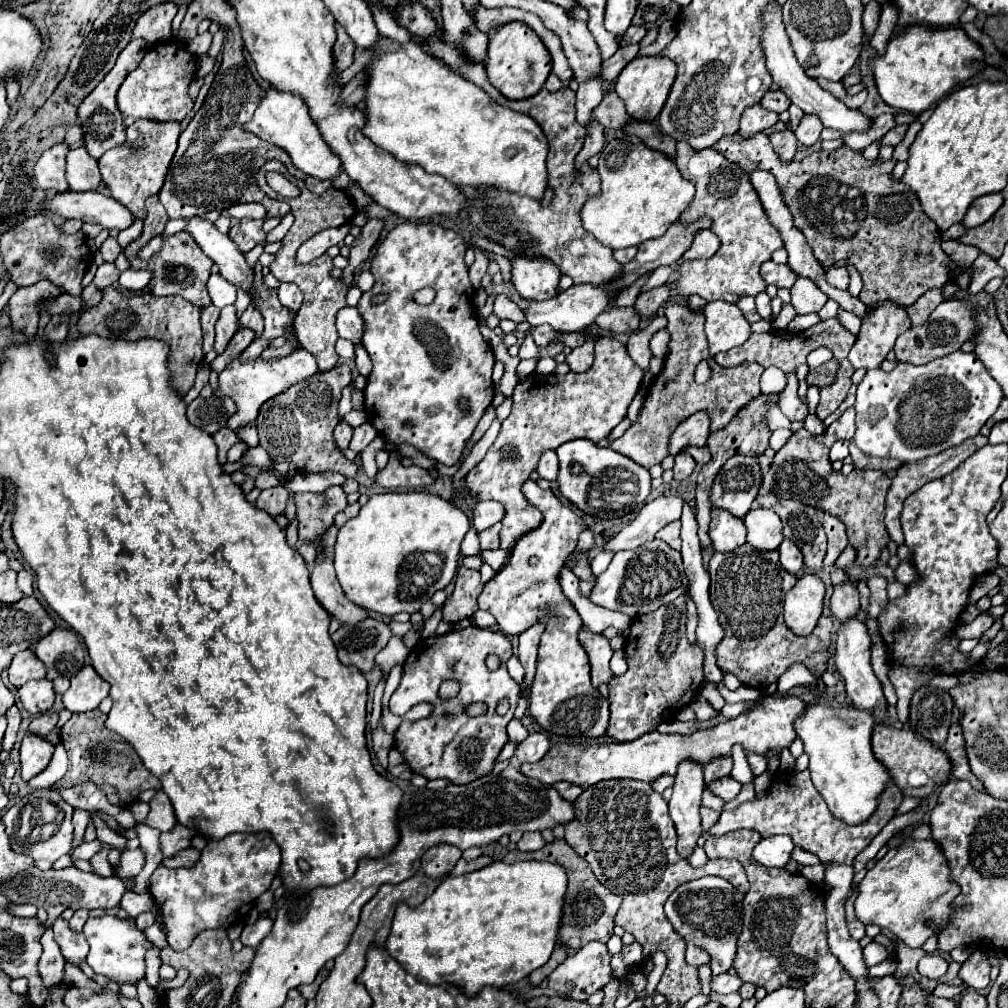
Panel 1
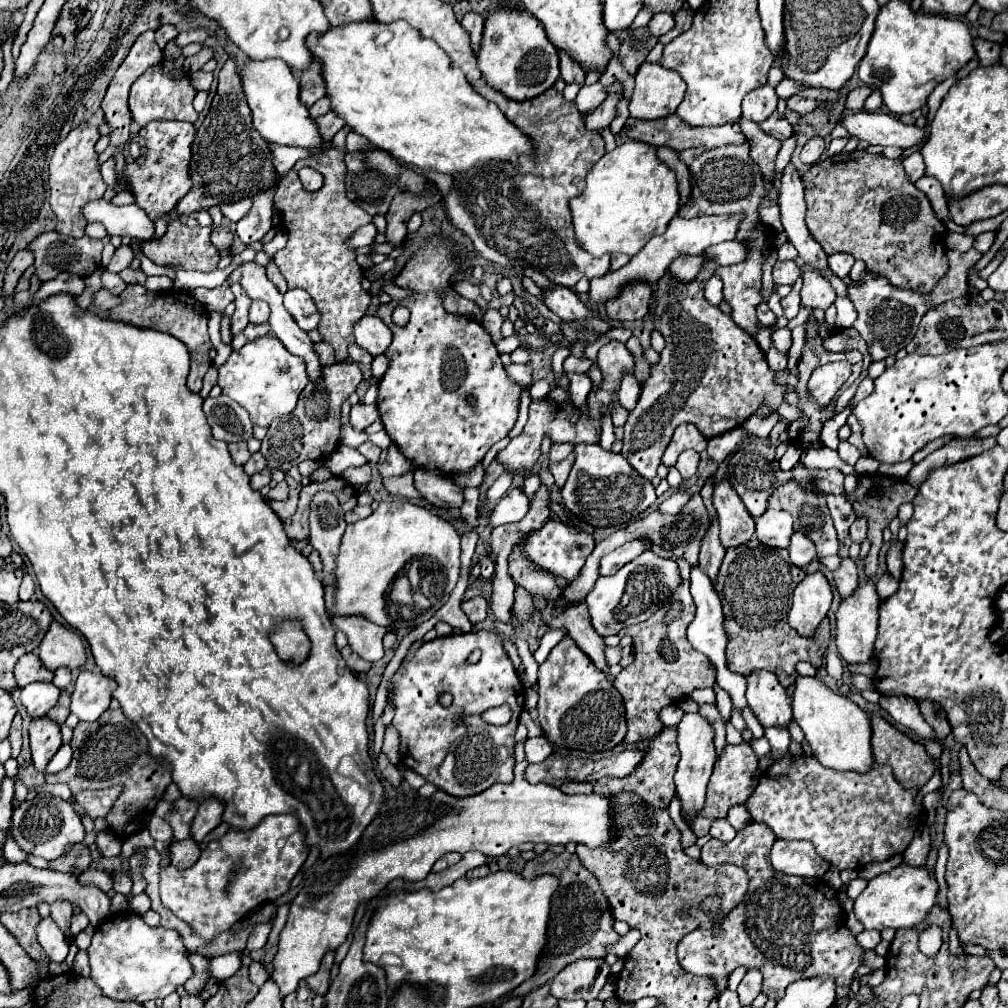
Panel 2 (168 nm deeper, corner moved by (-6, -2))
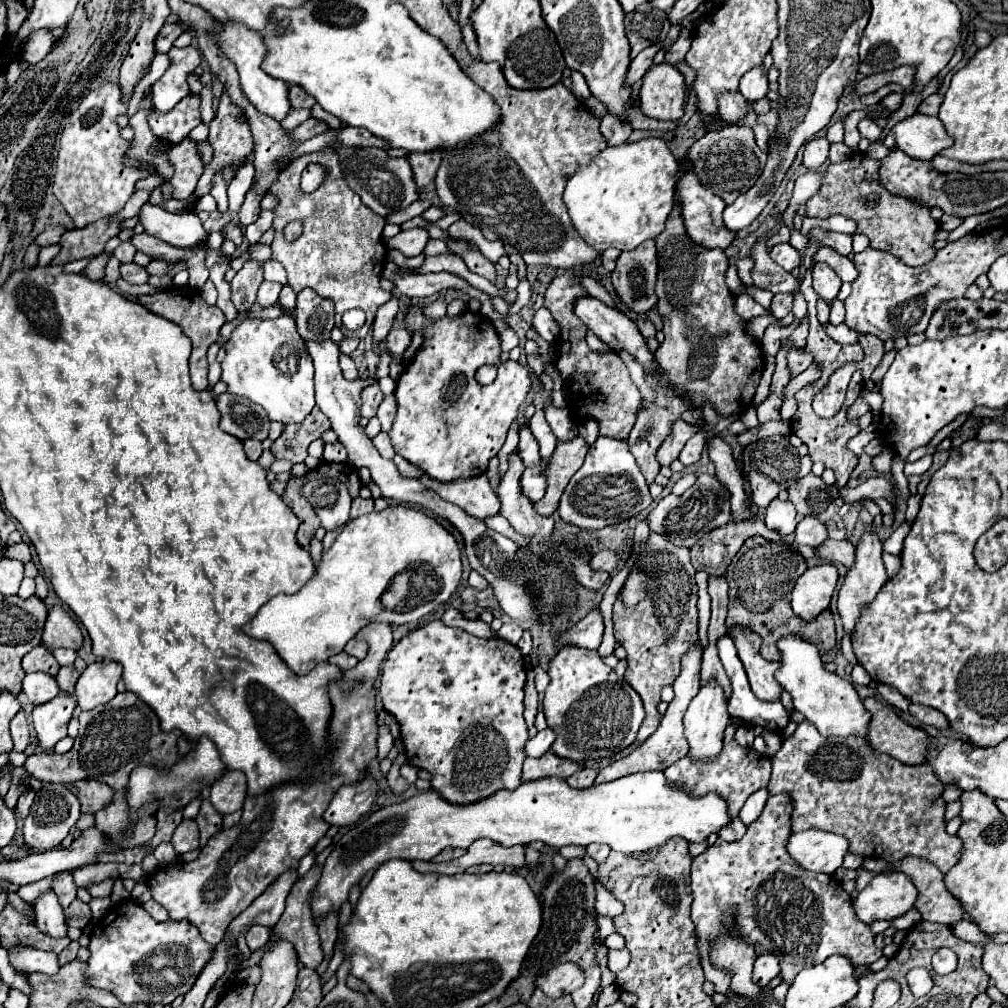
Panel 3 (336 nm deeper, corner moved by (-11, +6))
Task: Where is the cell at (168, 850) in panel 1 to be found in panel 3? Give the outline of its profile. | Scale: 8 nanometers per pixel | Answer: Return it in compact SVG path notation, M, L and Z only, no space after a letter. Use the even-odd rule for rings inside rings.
M225 772L217 784L211 786L211 804L219 814L233 814L243 806L245 800L245 774L243 772Z

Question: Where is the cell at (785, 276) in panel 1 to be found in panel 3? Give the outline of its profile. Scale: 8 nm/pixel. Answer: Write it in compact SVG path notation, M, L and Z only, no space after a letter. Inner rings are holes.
M785 242L785 244L775 244L773 250L771 250L771 256L773 256L773 260L775 260L781 268L785 268L787 272L799 268L799 264L801 264L799 252L797 252L791 244L787 244L787 242Z

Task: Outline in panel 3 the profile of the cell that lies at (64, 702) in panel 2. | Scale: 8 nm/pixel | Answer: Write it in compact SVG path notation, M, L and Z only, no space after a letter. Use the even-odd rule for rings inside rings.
M75 666L61 668L59 674L57 674L59 690L61 690L61 692L67 692L67 694L73 694L73 692L75 692L75 684L77 684L77 680L79 680L79 672L75 670Z

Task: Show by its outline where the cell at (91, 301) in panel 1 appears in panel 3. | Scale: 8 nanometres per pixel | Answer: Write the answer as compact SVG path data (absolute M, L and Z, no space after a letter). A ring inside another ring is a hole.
M133 262L131 264L121 264L119 270L121 270L121 278L131 282L131 284L145 284L147 278L149 278L149 274L141 266L137 266Z

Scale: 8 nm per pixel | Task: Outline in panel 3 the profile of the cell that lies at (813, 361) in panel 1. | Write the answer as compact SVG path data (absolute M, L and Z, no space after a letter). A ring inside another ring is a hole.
M833 300L833 306L830 309L829 322L831 324L841 324L845 320L845 306L841 300Z

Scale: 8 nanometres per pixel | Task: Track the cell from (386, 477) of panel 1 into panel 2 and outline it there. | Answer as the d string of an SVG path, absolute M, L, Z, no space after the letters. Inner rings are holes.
M422 468L414 472L414 486L434 506L452 506L460 508L464 502L464 488L458 486L448 476L436 476Z

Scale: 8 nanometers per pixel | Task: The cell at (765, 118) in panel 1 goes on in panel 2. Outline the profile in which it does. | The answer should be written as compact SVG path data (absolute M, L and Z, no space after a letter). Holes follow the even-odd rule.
M764 84L764 88L756 88L748 92L742 100L742 116L752 120L752 122L764 122L778 104L778 96L770 84Z

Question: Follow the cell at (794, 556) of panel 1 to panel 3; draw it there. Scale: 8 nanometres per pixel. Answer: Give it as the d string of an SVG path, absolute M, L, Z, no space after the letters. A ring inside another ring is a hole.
M813 516L803 518L795 530L795 544L807 544L817 548L827 540L827 528Z

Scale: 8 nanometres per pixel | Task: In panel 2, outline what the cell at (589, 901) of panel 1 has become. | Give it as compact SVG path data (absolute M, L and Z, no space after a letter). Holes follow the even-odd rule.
M546 850L538 858L526 862L526 868L522 876L526 880L542 876L542 874L552 874L560 880L556 892L552 894L552 908L550 908L550 924L546 932L546 946L542 948L538 968L532 978L528 978L524 984L520 984L510 996L512 998L522 998L528 992L536 990L538 986L550 982L552 976L556 976L562 968L566 968L570 962L576 962L580 958L604 958L606 956L606 946L620 936L612 928L612 912L610 906L600 890L598 880L586 872L586 868L580 864L576 854L554 854Z

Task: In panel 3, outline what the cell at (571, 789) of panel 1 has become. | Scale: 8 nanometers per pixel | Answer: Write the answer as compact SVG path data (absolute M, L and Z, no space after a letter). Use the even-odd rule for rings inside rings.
M583 768L581 772L569 776L567 784L571 784L571 788L587 788L587 786L591 786L595 782L595 776L597 776L597 770Z

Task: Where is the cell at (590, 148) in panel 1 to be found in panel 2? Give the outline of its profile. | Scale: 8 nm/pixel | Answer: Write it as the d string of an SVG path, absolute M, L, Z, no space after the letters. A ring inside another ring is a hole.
M610 94L604 100L604 104L586 118L586 126L592 128L592 130L600 130L602 126L608 126L614 120L614 116L616 116L616 106L618 106L620 98L622 96L618 96L618 94Z

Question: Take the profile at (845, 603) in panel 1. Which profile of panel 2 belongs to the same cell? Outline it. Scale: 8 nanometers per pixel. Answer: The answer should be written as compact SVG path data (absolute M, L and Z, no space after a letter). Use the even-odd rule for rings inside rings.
M844 558L840 562L840 566L832 574L834 574L834 582L836 582L836 588L838 588L842 598L850 596L856 590L856 586L858 586L858 572L856 572L854 560Z

